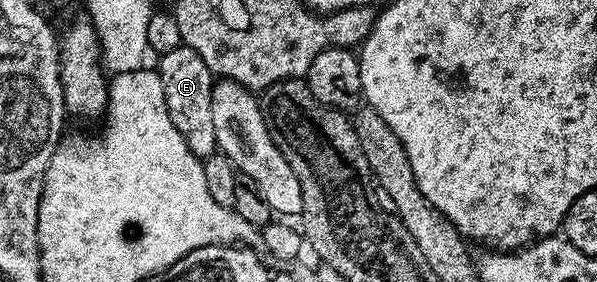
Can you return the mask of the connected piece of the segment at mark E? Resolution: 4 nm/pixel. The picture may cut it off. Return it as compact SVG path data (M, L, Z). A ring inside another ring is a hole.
M181 45L176 51L168 51L158 58L156 72L160 75L160 83L164 83L164 103L168 107L168 119L172 119L172 127L184 135L192 155L200 159L211 156L218 149L216 126L212 124L212 91L215 74L210 72L208 63L192 51L192 47Z

